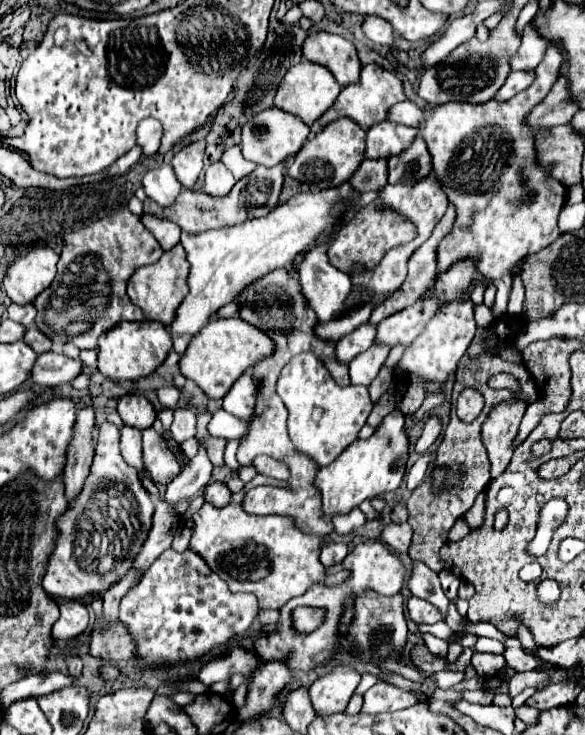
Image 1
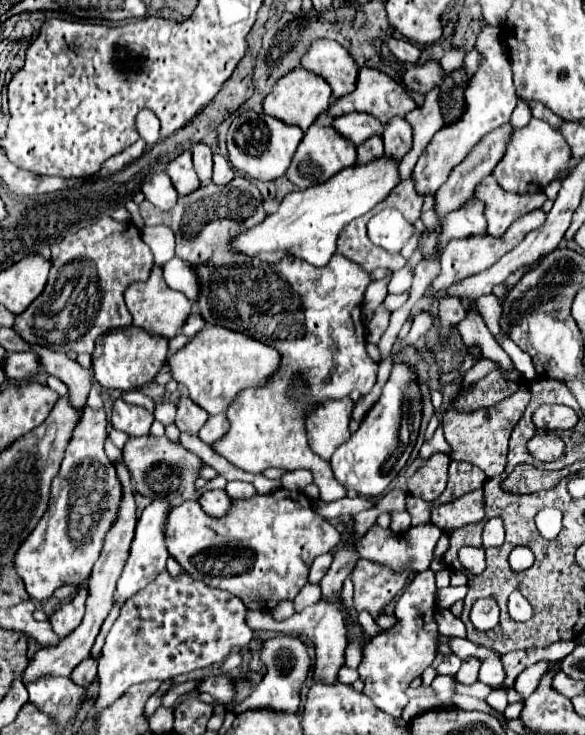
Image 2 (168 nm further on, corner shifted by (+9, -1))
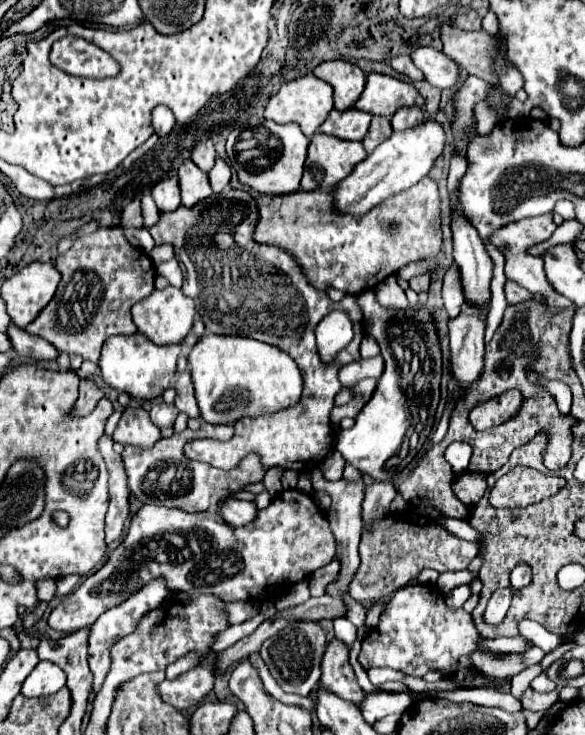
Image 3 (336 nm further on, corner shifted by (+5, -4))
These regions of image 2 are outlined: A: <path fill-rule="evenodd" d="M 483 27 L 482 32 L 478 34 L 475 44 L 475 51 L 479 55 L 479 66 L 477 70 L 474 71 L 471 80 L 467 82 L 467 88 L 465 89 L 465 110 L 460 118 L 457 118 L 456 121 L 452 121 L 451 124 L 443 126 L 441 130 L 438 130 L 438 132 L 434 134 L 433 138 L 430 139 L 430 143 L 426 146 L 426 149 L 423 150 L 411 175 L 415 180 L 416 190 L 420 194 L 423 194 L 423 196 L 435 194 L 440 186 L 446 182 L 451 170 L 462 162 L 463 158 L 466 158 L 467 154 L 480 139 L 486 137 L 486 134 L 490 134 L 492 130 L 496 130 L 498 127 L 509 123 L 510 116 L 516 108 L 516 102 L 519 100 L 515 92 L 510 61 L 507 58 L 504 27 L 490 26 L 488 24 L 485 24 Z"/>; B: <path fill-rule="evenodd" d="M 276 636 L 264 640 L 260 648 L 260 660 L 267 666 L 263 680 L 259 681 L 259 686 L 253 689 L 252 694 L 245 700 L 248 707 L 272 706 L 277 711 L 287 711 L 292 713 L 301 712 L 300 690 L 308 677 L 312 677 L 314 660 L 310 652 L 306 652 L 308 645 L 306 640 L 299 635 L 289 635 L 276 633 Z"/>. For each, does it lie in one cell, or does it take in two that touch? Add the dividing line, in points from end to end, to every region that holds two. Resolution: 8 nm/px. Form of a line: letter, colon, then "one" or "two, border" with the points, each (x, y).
A: one
B: one

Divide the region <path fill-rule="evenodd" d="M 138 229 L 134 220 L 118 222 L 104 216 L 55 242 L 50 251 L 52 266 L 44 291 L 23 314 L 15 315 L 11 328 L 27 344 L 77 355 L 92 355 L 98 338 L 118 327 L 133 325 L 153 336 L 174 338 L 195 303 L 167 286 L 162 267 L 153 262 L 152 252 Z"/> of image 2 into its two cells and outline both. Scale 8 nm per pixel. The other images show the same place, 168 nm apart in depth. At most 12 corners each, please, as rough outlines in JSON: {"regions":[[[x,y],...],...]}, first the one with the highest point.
{"regions":[[[134,220],[55,242],[44,291],[11,328],[92,355],[131,326],[124,292],[155,265]],[[162,267],[124,292],[132,325],[163,338],[180,333],[193,300],[170,289]]]}

